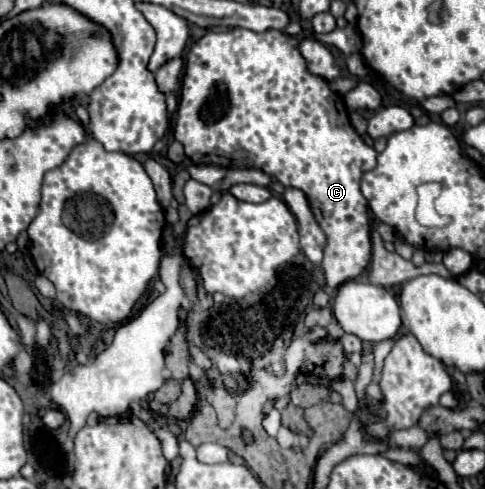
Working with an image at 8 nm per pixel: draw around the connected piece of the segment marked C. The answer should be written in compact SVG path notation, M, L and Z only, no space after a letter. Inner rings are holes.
M244 28L206 32L186 56L174 138L182 142L186 156L194 164L258 168L286 188L302 190L308 196L318 226L328 238L322 268L330 290L336 290L342 282L354 280L364 272L370 262L372 244L370 212L368 202L364 202L360 194L360 178L376 166L378 154L352 130L344 98L330 90L328 80L308 72L306 60L298 50L298 38L280 30L266 30L262 34Z

